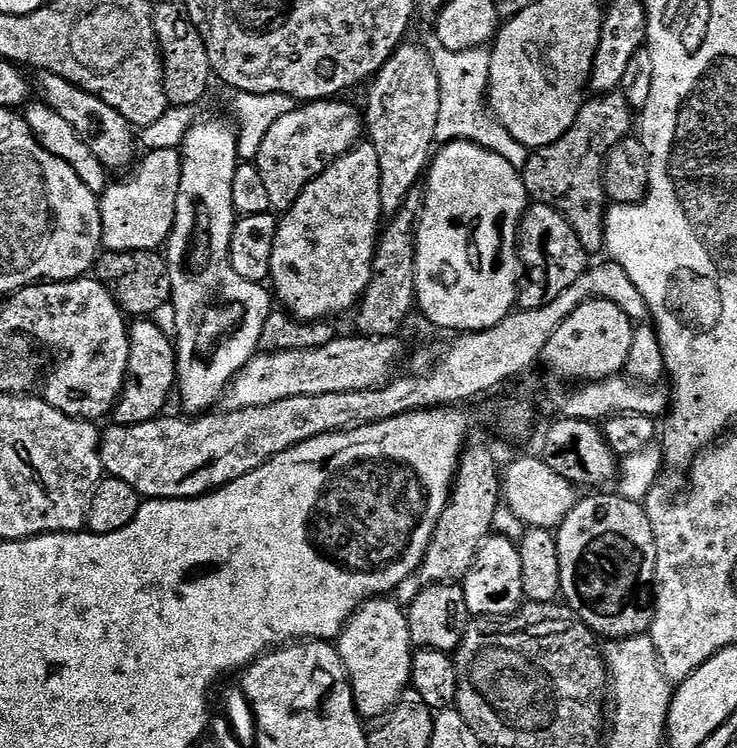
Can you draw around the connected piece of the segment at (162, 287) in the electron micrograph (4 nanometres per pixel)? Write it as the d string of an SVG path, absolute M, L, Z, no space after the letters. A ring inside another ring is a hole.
M105 251L94 265L94 276L106 286L106 290L114 298L120 311L132 318L155 317L157 315L155 312L159 308L167 309L172 299L168 262L159 251Z

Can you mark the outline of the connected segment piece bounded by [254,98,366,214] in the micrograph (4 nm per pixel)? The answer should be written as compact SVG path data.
M344 98L304 102L290 114L278 118L266 133L262 150L258 150L254 161L258 174L262 174L272 209L280 214L289 212L306 185L361 143L365 132L361 109L359 112L351 108Z

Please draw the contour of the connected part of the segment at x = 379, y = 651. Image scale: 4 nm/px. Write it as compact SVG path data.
M392 598L367 600L348 619L338 637L340 657L348 671L352 697L361 717L382 718L412 683L414 645L405 609Z

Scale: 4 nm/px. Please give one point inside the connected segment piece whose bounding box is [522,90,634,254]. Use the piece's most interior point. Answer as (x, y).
(569, 174)

